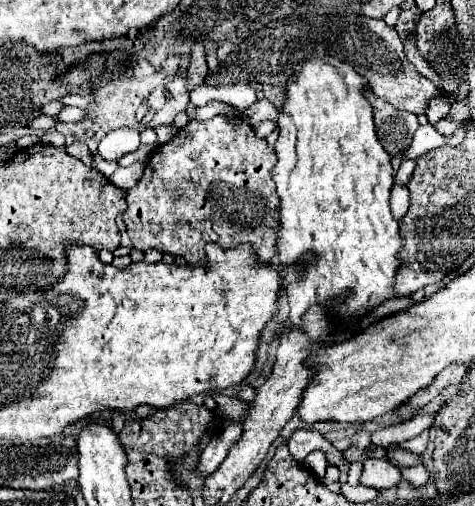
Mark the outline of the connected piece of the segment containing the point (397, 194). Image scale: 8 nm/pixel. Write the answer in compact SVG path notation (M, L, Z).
M394 184L392 186L392 196L390 196L390 210L392 210L394 218L400 220L406 214L408 204L410 204L408 188L406 186L400 186L400 184Z

